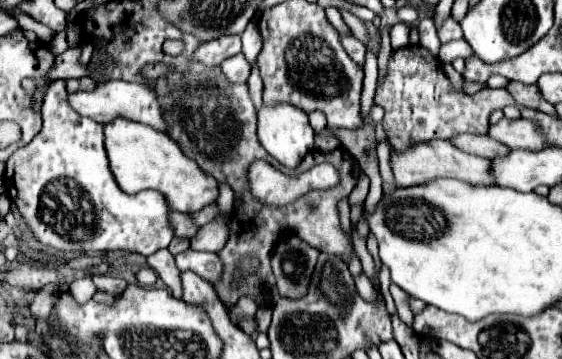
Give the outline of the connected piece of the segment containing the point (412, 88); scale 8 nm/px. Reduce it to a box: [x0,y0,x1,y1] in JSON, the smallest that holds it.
[374,45,516,151]

